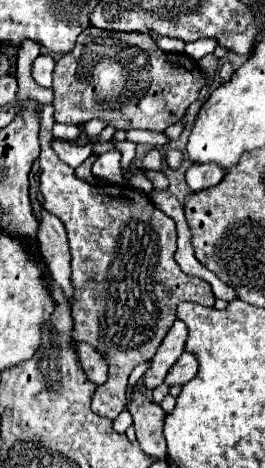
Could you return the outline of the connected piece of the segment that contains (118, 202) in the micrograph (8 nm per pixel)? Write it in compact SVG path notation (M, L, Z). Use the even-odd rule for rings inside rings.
M39 106L39 112L39 188L45 198L43 208L65 224L73 256L73 338L95 346L109 358L109 380L103 386L97 386L93 412L115 420L125 410L125 388L131 370L155 356L175 322L177 306L183 300L213 306L215 296L203 278L185 274L175 262L175 222L143 192L129 186L91 186L75 178L73 168L61 162L51 148L51 128L55 124L53 106Z

